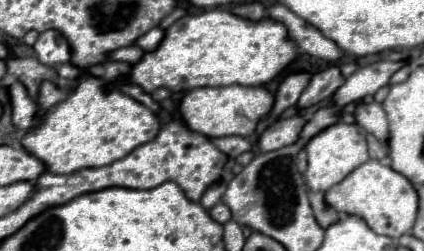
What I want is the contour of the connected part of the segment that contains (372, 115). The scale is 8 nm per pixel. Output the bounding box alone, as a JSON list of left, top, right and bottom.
[355,103,389,147]

